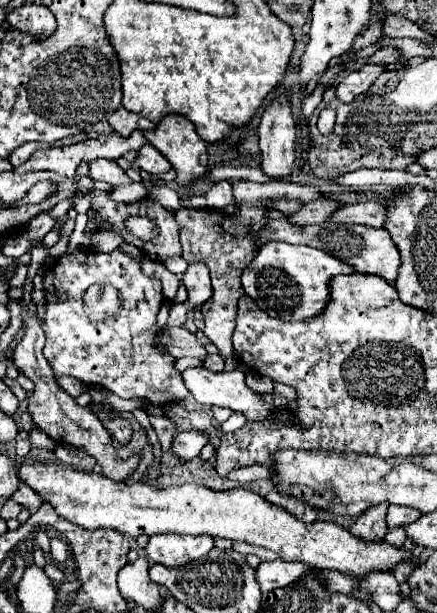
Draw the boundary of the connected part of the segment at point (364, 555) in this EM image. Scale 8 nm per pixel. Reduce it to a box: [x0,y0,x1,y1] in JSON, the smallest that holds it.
[19,464,415,576]

